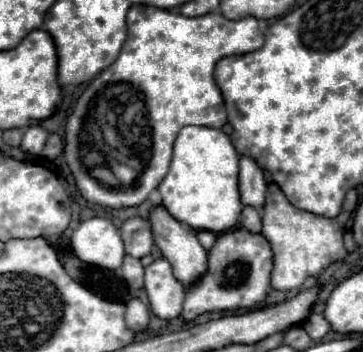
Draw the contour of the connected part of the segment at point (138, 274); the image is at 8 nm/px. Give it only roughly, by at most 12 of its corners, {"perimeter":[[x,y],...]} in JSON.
{"perimeter":[[126,255],[120,267],[132,291],[144,285],[140,259]]}

